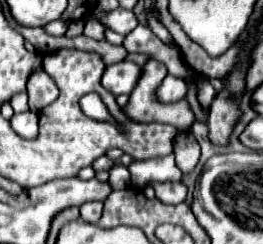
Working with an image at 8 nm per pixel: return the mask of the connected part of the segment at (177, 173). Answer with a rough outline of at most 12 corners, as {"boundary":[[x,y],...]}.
{"boundary":[[174,155],[134,161],[132,185],[180,181]]}

